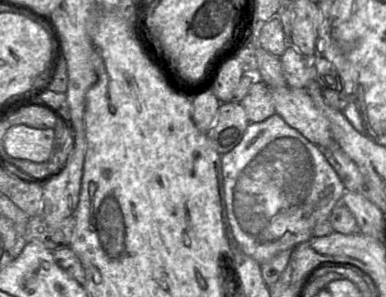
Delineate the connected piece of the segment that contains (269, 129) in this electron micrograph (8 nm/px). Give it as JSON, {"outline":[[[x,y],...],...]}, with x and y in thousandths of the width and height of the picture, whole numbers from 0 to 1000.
{"outline":[[[718,380],[679,411],[645,411],[622,481],[573,525],[573,559],[601,788],[624,842],[674,892],[808,801],[819,754],[852,734],[896,646],[834,502],[751,428]]]}

